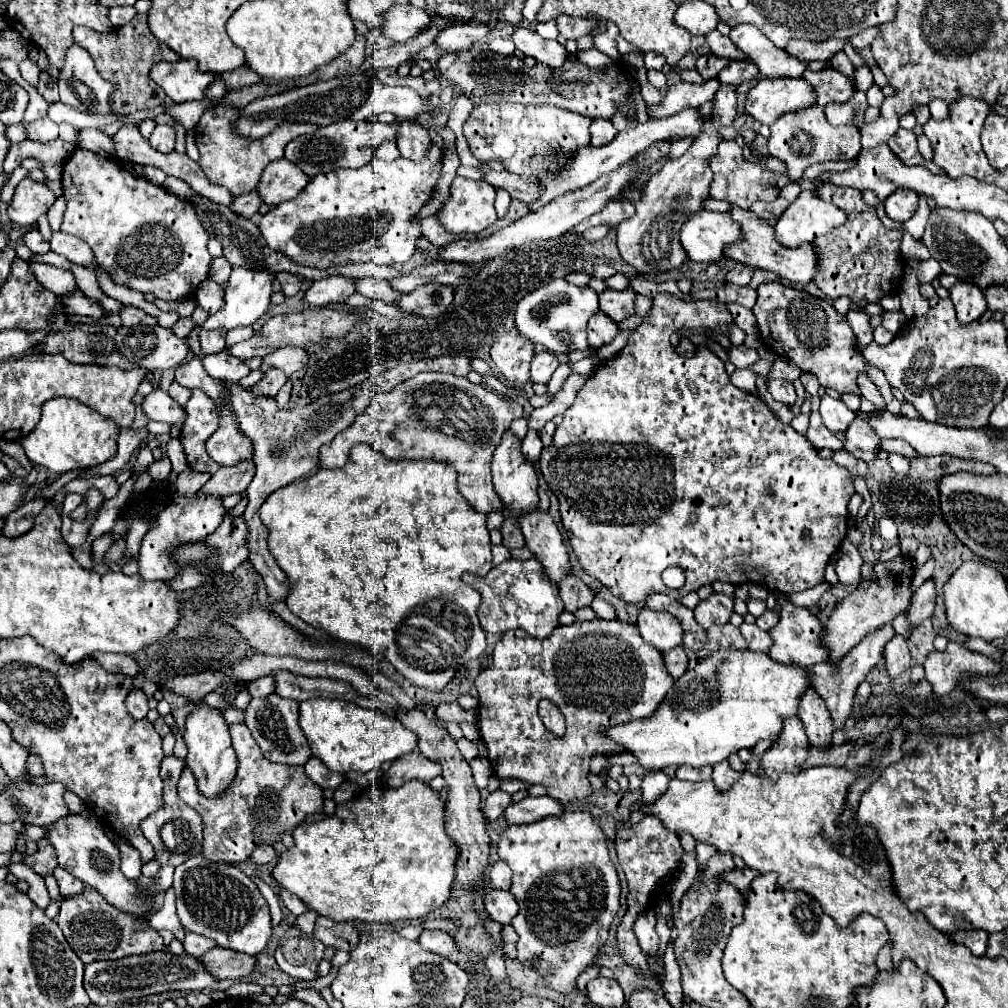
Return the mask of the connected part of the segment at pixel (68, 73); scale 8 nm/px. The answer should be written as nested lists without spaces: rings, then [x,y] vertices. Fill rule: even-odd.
[[[73,43],[65,53],[65,63],[55,81],[65,105],[79,111],[111,113],[109,95],[113,87],[97,73],[93,57],[79,43]]]

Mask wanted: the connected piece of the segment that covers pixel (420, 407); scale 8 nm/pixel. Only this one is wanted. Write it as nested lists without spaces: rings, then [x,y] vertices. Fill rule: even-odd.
[[[419,373],[393,391],[375,395],[371,405],[365,413],[357,415],[351,427],[321,447],[319,461],[325,469],[343,467],[351,447],[357,443],[369,443],[387,459],[443,461],[457,471],[461,495],[479,513],[503,511],[503,503],[491,483],[491,459],[511,421],[519,417],[523,417],[523,407],[517,401],[499,397],[483,385],[469,383],[465,377]]]

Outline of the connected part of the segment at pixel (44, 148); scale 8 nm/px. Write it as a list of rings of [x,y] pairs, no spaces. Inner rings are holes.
[[[25,139],[21,143],[11,143],[3,167],[5,167],[5,173],[11,175],[13,169],[19,167],[21,159],[33,157],[33,159],[43,163],[41,171],[47,175],[47,179],[61,179],[65,159],[69,159],[73,149],[75,147],[71,143],[65,143],[61,139],[53,139],[49,143],[39,143],[39,141]]]

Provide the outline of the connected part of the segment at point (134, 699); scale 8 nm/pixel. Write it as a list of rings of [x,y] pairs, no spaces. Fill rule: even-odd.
[[[141,689],[129,691],[129,695],[127,695],[127,699],[125,699],[125,707],[127,707],[129,715],[133,715],[135,719],[143,719],[143,717],[147,715],[147,711],[149,711],[145,693],[143,693]]]

